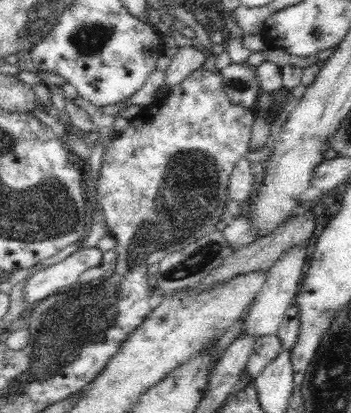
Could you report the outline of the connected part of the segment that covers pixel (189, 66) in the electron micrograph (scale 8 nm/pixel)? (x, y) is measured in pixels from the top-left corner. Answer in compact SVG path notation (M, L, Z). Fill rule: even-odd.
M200 46L179 47L179 51L172 58L170 65L167 67L166 72L164 72L163 85L153 95L155 102L157 98L160 99L164 94L168 94L172 87L180 84L192 70L203 67L204 61L205 55Z

